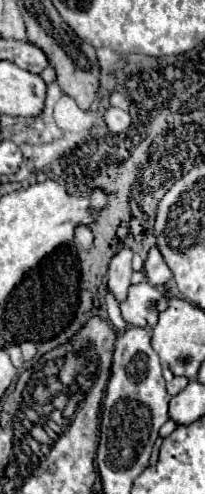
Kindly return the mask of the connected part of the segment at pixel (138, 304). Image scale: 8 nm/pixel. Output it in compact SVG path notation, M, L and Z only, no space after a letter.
M140 282L138 286L130 286L126 302L120 304L122 318L130 326L138 328L154 328L158 322L158 314L168 308L166 292L150 286L148 282Z

